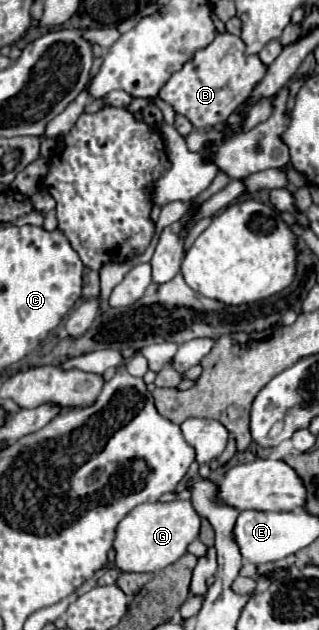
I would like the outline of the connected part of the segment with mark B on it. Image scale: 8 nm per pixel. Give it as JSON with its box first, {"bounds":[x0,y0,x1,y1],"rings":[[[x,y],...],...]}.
{"bounds":[159,32,267,128],"rings":[[[217,32],[215,40],[207,48],[195,52],[195,56],[167,80],[159,90],[159,98],[171,104],[177,114],[187,116],[195,128],[217,126],[225,122],[227,116],[243,104],[243,100],[247,100],[253,86],[265,76],[265,72],[267,68],[261,64],[259,56],[245,56],[245,44],[239,36]]]}

